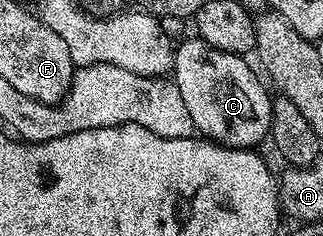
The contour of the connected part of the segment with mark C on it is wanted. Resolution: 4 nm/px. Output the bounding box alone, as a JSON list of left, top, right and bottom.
[172,39,272,149]

